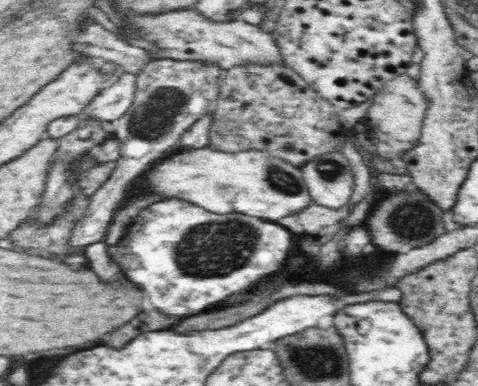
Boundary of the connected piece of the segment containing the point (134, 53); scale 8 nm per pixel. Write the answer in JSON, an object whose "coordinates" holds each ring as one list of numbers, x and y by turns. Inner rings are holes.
{"coordinates":[[89,23,84,30,85,36,81,38,81,42,91,43,89,48,85,48,89,56,113,61,119,64,125,73,137,76,149,62,155,59,151,52,129,45,123,37,103,29,99,23,95,25]]}

